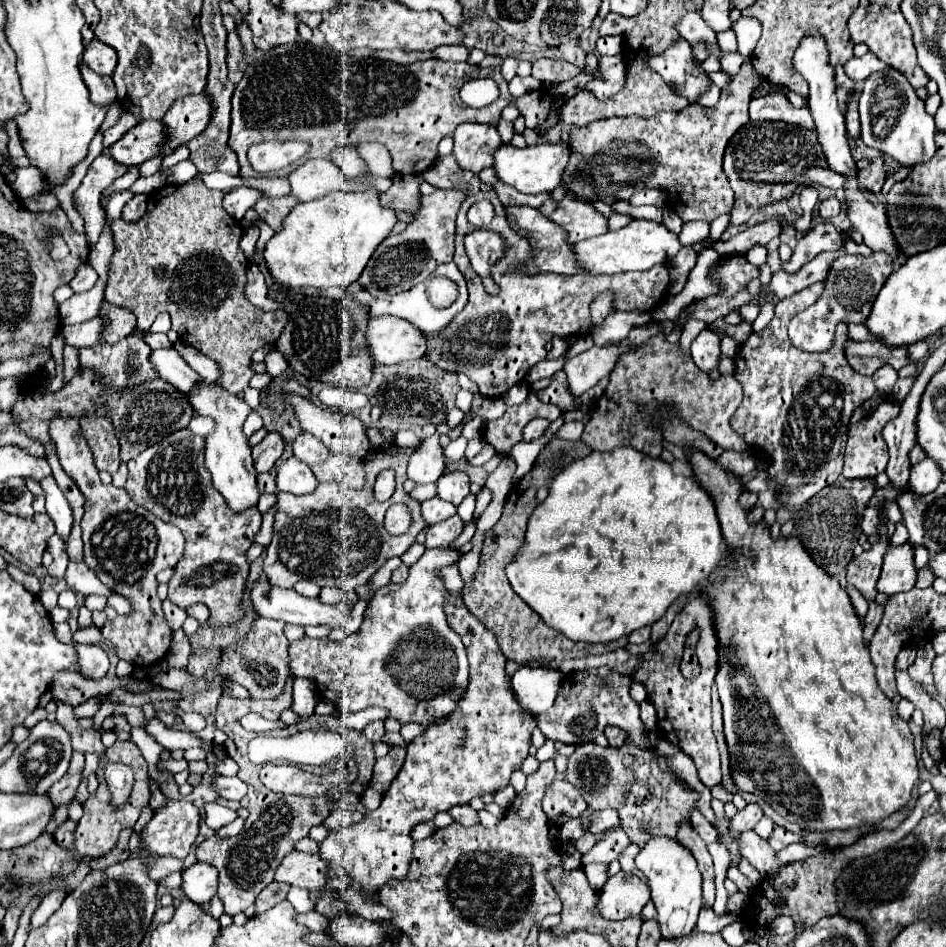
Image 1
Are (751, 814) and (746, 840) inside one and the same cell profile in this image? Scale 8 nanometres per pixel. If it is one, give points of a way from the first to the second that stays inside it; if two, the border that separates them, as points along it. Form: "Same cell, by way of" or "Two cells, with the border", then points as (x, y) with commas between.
Two cells, with the border (731, 820), (731, 827), (735, 832), (741, 833), (742, 831), (753, 829)

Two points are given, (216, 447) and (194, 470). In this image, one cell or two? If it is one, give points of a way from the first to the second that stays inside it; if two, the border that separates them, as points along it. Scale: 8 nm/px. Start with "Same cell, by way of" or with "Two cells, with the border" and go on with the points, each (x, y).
Two cells, with the border (205, 437), (204, 465), (209, 469), (213, 486), (225, 499), (230, 513), (242, 514), (256, 508)

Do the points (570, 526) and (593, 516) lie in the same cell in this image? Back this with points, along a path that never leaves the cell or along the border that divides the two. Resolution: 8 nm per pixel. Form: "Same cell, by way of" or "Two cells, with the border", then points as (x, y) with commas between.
Same cell, by way of (585, 526)

